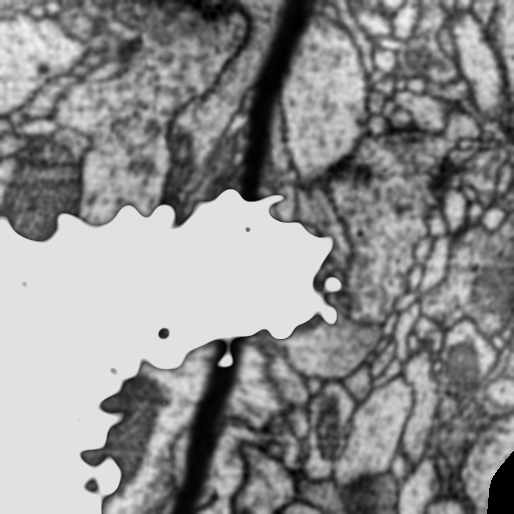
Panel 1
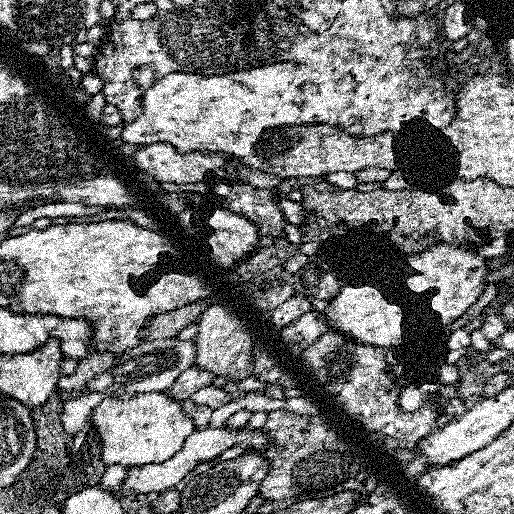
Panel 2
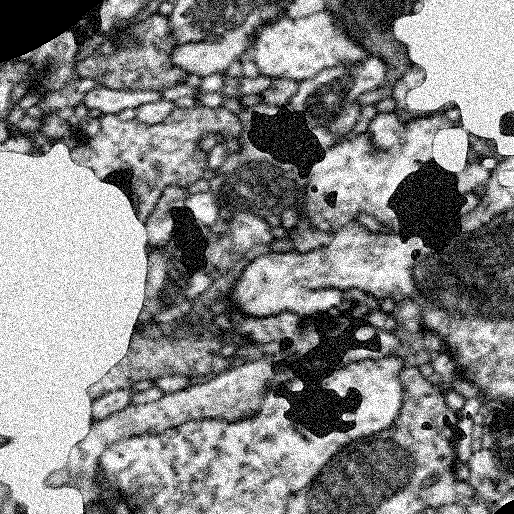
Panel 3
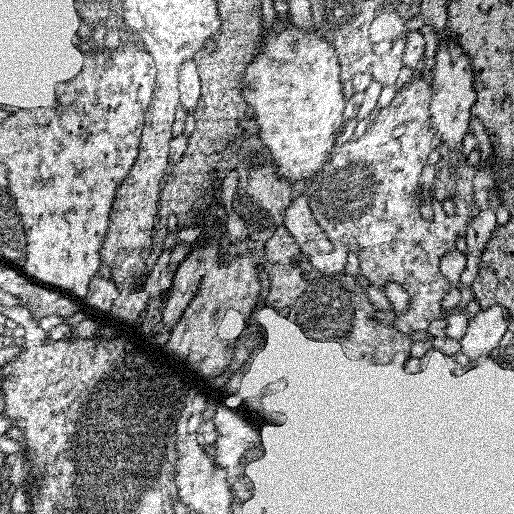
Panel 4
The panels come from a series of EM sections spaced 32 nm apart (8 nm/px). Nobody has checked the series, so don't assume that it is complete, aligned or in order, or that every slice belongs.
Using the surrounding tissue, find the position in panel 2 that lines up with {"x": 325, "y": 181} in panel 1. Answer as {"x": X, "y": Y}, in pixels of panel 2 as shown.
{"x": 325, "y": 335}

